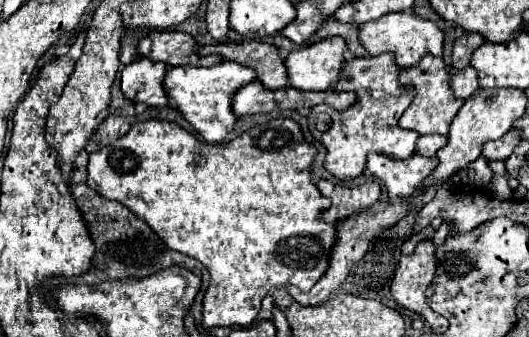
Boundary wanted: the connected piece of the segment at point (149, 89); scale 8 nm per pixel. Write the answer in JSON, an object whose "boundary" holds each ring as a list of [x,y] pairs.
{"boundary":[[[135,59],[121,71],[121,91],[131,101],[143,101],[151,107],[167,105],[163,75],[167,67],[151,59]]]}

